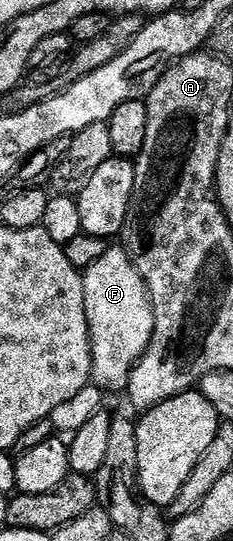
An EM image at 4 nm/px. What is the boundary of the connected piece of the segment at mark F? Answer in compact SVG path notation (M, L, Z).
M110 249L94 265L90 265L83 272L84 292L86 293L86 321L88 335L92 339L92 377L95 386L111 393L127 388L128 377L132 374L136 362L144 355L152 340L154 331L154 313L152 303L148 299L148 286L144 278L138 273L128 252L123 249Z

